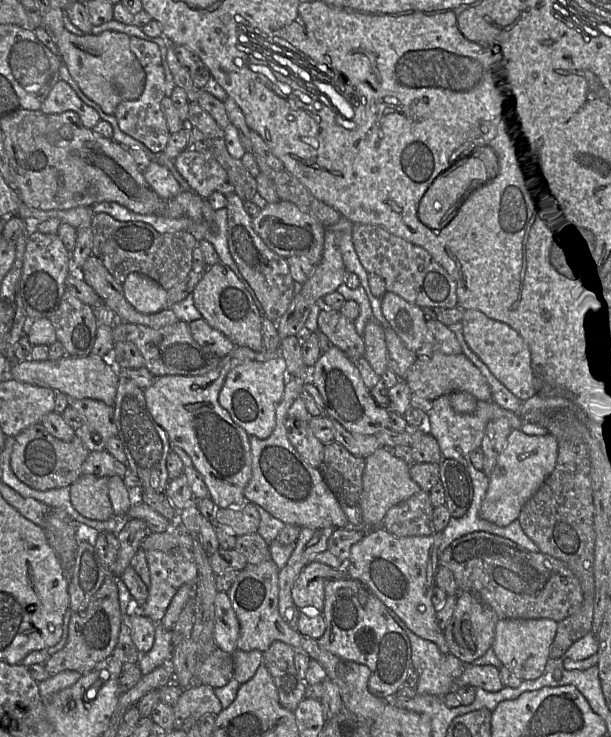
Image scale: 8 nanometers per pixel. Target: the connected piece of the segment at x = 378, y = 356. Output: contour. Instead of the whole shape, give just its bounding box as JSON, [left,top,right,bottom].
[364,318,388,376]

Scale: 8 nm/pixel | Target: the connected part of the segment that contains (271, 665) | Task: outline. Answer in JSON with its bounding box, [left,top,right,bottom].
[263,641,308,712]

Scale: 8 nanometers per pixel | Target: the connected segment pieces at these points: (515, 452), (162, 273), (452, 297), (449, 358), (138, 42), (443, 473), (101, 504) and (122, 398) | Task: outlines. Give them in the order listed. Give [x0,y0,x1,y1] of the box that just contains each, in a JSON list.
[[479,429,558,527],[91,213,199,290],[352,224,458,309],[400,353,492,401],[114,36,171,154],[439,459,473,518],[69,475,113,521],[113,371,172,493]]

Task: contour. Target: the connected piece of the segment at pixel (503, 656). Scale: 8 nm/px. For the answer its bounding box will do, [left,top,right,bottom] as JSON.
[492,619,558,680]

